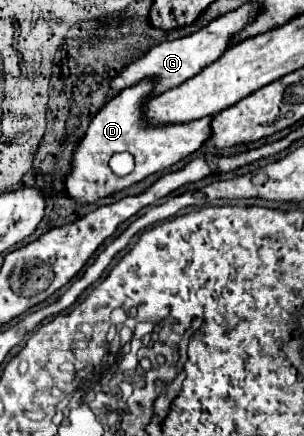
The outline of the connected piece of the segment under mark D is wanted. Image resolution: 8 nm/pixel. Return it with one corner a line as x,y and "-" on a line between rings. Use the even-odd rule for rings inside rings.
140,80
134,86
124,88
94,116
94,120
90,122
84,138
80,140
74,152
72,172
66,178
66,192
76,202
82,202
82,204
96,202
98,198
124,190
158,170
170,168
178,160
198,150
204,144
204,140
212,136
212,126
210,126
212,116
192,120
186,124
148,124
144,120
144,106
150,102
154,86
156,86
156,80
-
116,152
130,152
136,160
134,172
128,174
126,178
114,176
114,172
108,166
110,156

